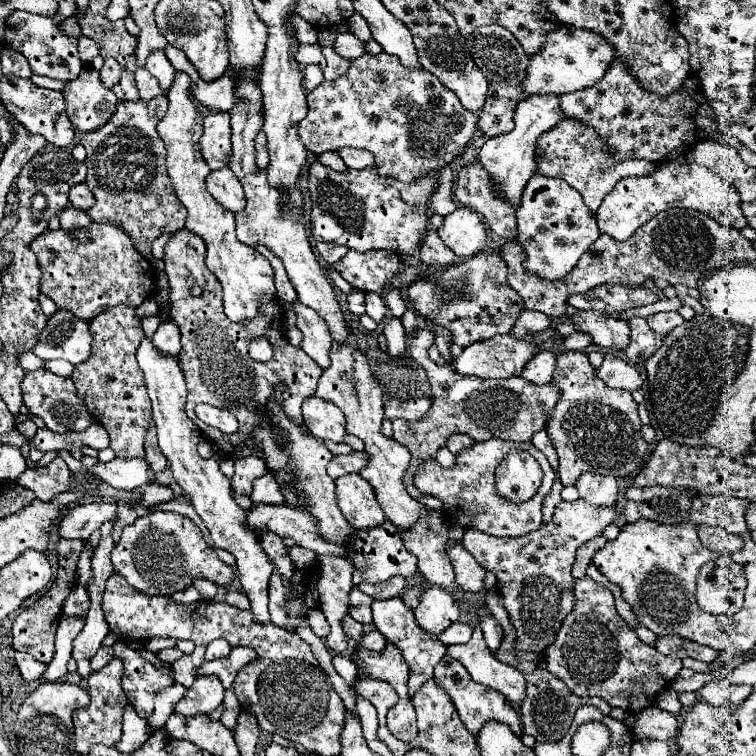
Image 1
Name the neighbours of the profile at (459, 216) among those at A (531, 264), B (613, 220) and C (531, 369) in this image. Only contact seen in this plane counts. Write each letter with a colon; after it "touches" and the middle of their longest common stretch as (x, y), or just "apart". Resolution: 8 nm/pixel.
A: apart
B: apart
C: apart

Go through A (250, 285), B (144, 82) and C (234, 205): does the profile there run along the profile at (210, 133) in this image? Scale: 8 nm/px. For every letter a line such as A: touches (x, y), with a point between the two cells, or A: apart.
A: touches (199, 146)
B: apart
C: touches (219, 168)

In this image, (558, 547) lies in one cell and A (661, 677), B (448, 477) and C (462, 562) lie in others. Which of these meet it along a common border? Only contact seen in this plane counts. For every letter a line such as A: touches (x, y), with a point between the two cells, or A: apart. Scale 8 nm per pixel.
A: touches (566, 615)
B: touches (503, 536)
C: touches (473, 557)

